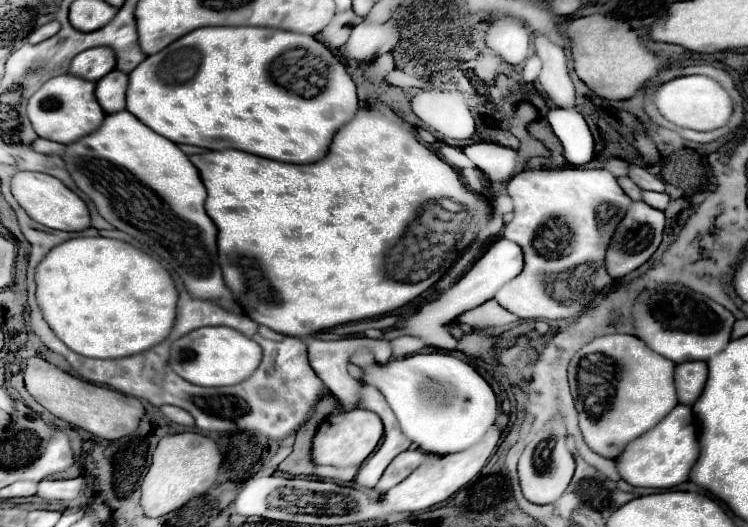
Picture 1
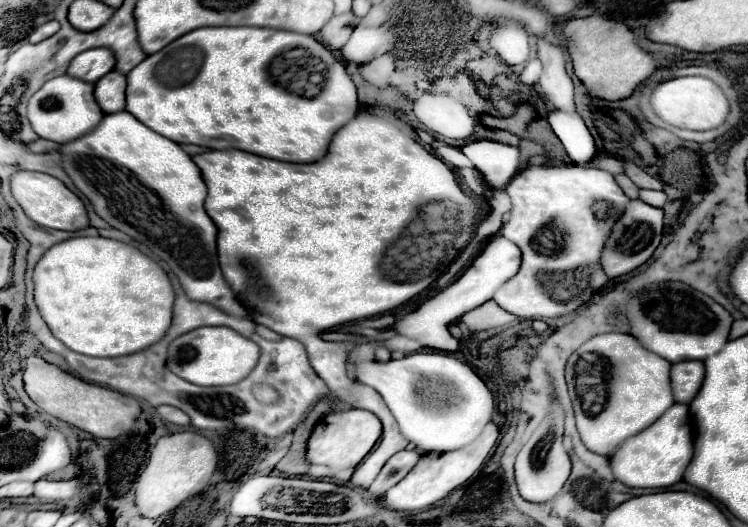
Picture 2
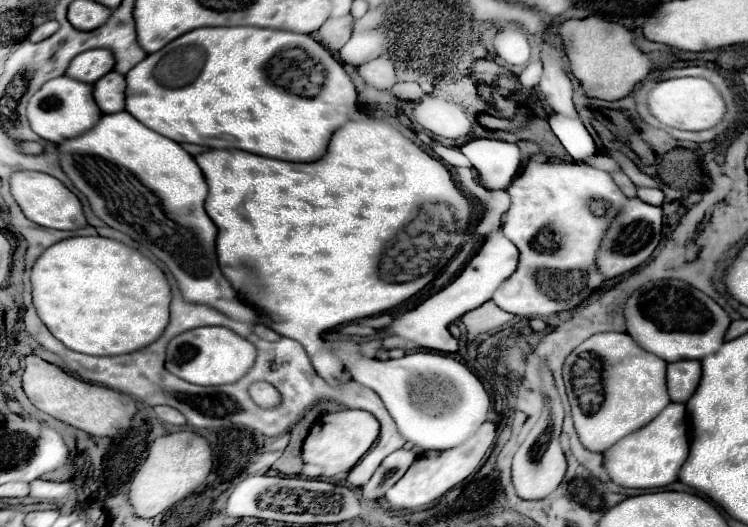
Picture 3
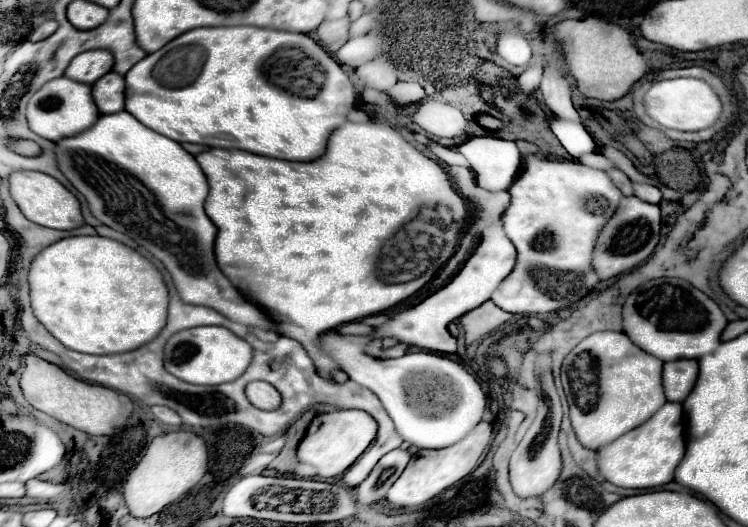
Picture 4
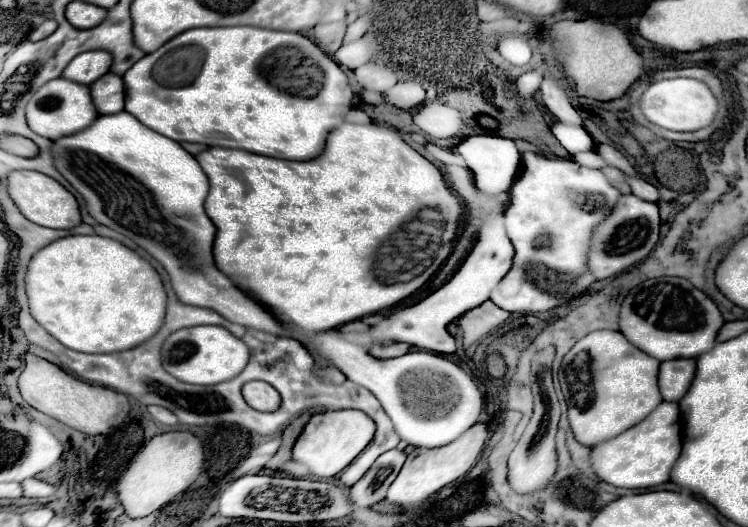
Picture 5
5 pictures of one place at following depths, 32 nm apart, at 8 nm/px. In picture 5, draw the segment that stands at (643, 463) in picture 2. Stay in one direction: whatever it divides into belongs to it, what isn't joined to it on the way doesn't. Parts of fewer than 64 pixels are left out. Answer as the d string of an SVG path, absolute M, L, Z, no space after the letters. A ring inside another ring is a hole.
M662 402L642 422L628 428L614 440L604 440L590 450L590 464L598 478L618 488L654 488L670 480L668 470L680 456L678 404Z

